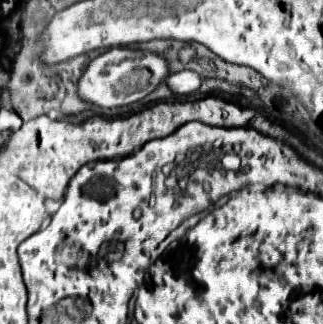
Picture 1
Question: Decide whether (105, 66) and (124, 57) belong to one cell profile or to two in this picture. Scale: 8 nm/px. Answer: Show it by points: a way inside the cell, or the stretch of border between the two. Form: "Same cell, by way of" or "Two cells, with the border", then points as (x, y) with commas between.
Same cell, by way of (108, 58)

